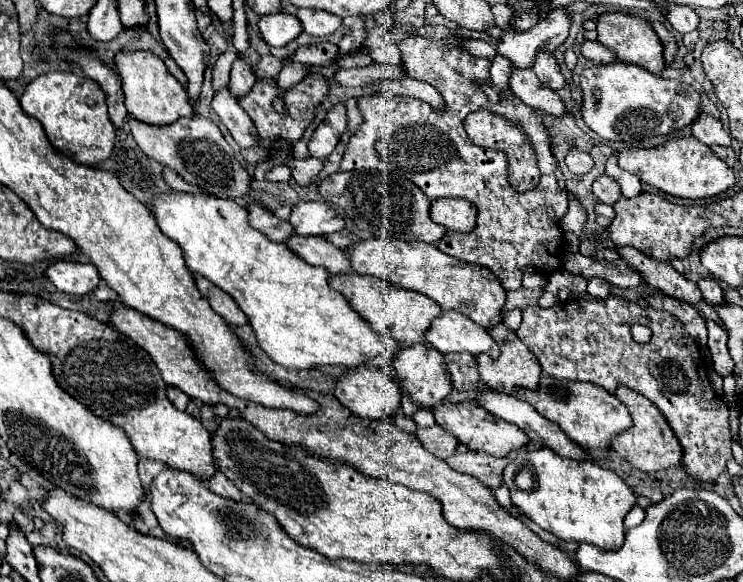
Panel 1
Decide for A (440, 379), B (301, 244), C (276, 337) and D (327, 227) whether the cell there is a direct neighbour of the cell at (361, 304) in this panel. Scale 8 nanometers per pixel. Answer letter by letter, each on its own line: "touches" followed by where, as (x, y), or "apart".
A: touches (414, 343)
B: touches (342, 275)
C: touches (361, 316)
D: apart

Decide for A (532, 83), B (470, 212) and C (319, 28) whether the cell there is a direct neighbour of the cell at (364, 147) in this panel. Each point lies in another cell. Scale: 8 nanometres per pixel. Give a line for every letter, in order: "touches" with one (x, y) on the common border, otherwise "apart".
A: touches (524, 103)
B: touches (470, 202)
C: apart

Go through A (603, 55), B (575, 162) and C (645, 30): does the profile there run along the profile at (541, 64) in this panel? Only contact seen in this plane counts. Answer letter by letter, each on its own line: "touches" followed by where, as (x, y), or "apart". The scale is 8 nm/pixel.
A: apart
B: apart
C: apart

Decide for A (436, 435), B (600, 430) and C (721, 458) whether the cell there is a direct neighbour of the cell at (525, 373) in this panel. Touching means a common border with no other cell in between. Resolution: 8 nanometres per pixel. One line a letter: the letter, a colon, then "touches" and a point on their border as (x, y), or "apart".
A: apart
B: touches (530, 389)
C: touches (529, 351)

